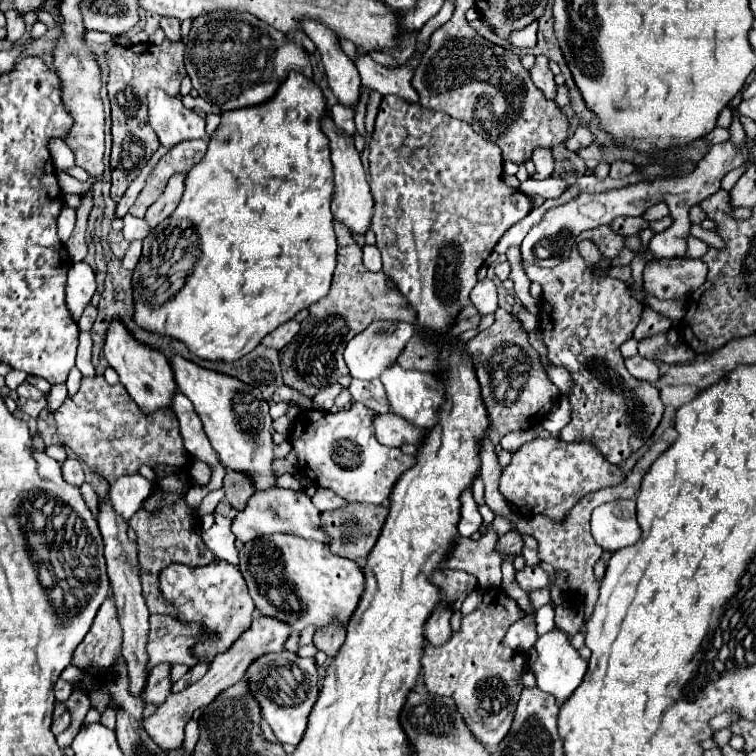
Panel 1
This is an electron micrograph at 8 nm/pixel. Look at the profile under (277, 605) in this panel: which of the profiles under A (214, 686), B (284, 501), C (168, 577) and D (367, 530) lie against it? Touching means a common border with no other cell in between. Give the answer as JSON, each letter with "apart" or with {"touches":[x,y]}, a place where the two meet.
{"A":{"touches":[277,619]},"B":{"touches":[290,534]},"C":{"touches":[247,588]},"D":{"touches":[341,555]}}

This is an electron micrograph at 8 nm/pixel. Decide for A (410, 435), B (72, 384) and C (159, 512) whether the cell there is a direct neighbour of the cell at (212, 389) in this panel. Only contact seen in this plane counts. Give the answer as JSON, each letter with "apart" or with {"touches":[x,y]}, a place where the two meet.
{"A":"apart","B":"apart","C":"apart"}

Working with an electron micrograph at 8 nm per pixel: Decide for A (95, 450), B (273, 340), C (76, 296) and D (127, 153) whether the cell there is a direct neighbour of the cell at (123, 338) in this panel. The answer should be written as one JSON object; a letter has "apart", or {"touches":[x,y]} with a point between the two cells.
{"A":{"touches":[136,403]},"B":"apart","C":"apart","D":"apart"}

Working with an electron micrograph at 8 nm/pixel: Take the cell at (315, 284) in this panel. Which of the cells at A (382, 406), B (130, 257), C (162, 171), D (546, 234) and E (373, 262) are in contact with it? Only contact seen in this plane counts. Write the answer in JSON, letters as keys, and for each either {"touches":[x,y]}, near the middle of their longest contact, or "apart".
{"A":"apart","B":{"touches":[137,262]},"C":{"touches":[202,157]},"D":"apart","E":"apart"}

